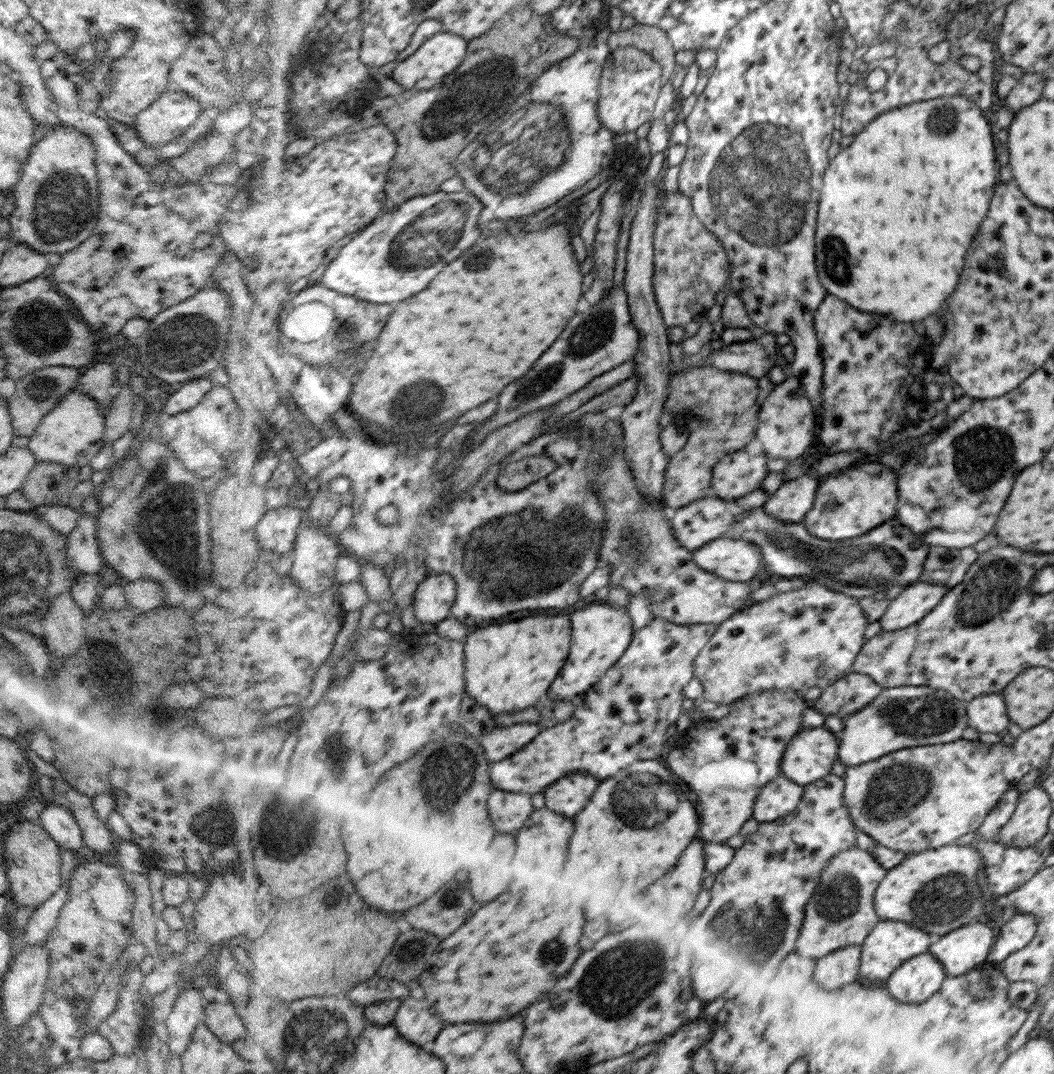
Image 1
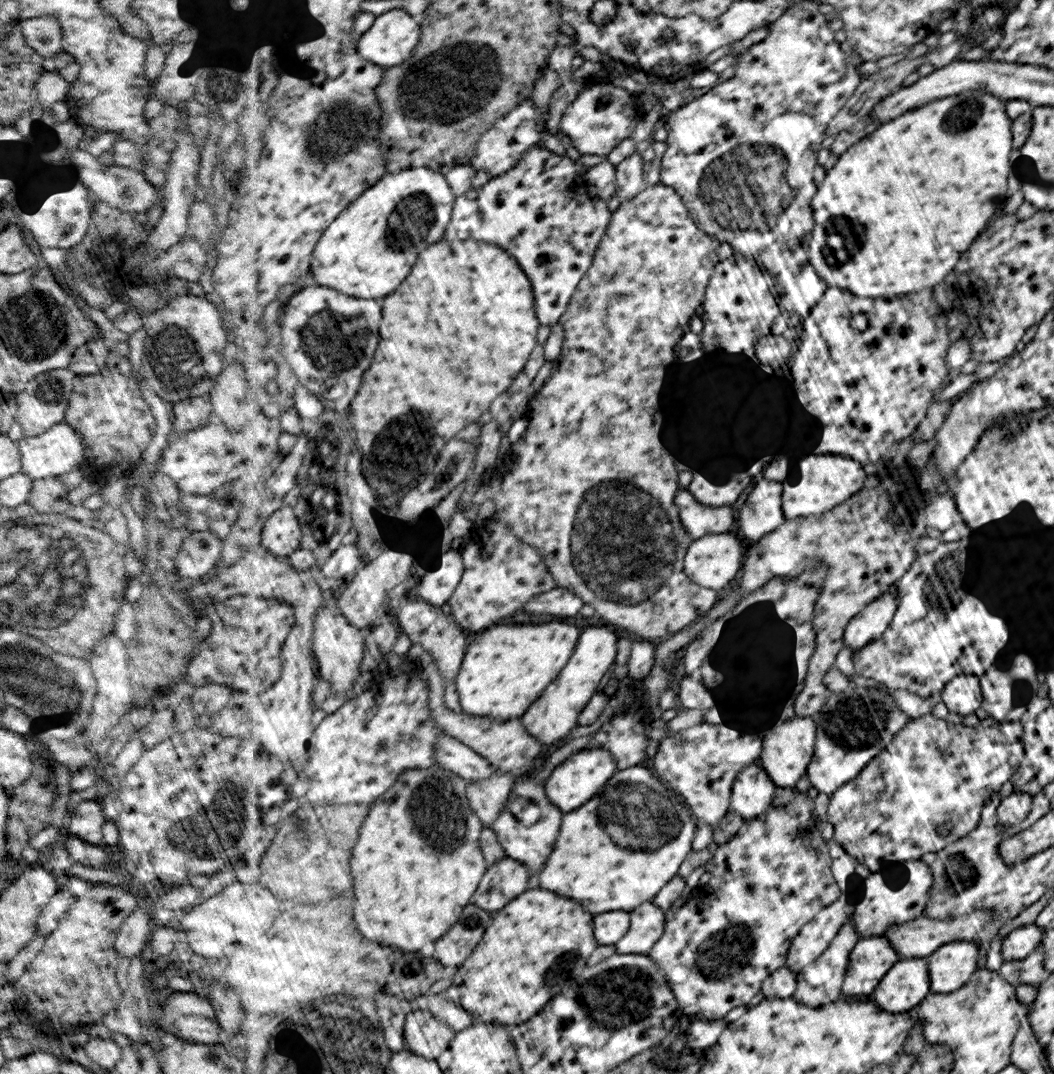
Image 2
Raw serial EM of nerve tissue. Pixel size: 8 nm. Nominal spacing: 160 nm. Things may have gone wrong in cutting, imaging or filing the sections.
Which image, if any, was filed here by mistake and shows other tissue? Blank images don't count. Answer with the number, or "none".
none

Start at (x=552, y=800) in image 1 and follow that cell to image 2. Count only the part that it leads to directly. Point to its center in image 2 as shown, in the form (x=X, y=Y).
(x=584, y=773)

